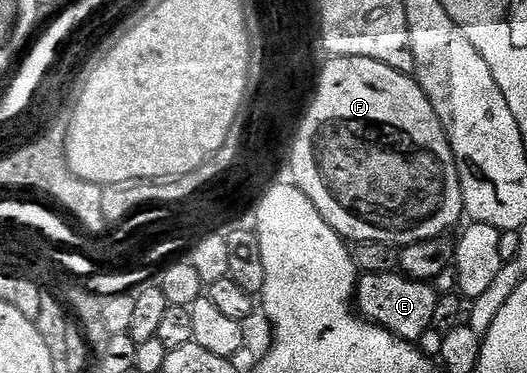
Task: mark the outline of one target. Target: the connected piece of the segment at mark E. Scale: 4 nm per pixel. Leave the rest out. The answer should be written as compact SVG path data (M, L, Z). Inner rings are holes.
M368 273L360 276L355 292L355 307L370 323L387 329L408 343L417 343L425 334L430 334L435 305L439 298L433 283L420 283L417 279L406 279L400 273Z

